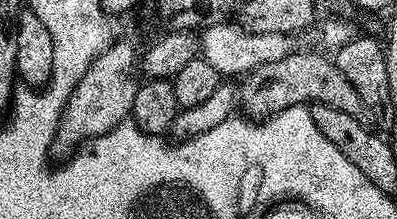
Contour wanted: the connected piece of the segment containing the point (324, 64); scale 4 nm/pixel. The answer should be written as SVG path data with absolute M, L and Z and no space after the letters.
M296 51L285 59L277 59L277 63L265 63L265 67L257 67L246 74L242 78L243 86L240 84L237 89L242 112L251 119L266 119L294 105L324 105L337 107L337 111L345 111L345 115L362 118L365 110L361 95L357 95L357 87L341 75L330 56L319 53Z

